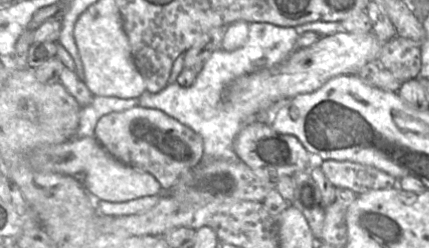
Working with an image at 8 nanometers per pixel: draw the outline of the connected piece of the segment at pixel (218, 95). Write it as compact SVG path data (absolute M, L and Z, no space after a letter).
M252 22L249 23L248 27L249 34L245 44L231 52L223 49L214 51L205 60L194 83L189 87L182 87L174 81L157 93L145 92L139 97L139 105L141 107L158 109L199 134L203 141L203 158L205 159L223 160L238 157L232 146L237 134L246 123L243 123L243 121L240 121L237 117L230 114L225 108L225 93L229 85L235 79L243 75L254 73L281 62L296 49L296 39L298 34L294 27L281 27L264 22Z

